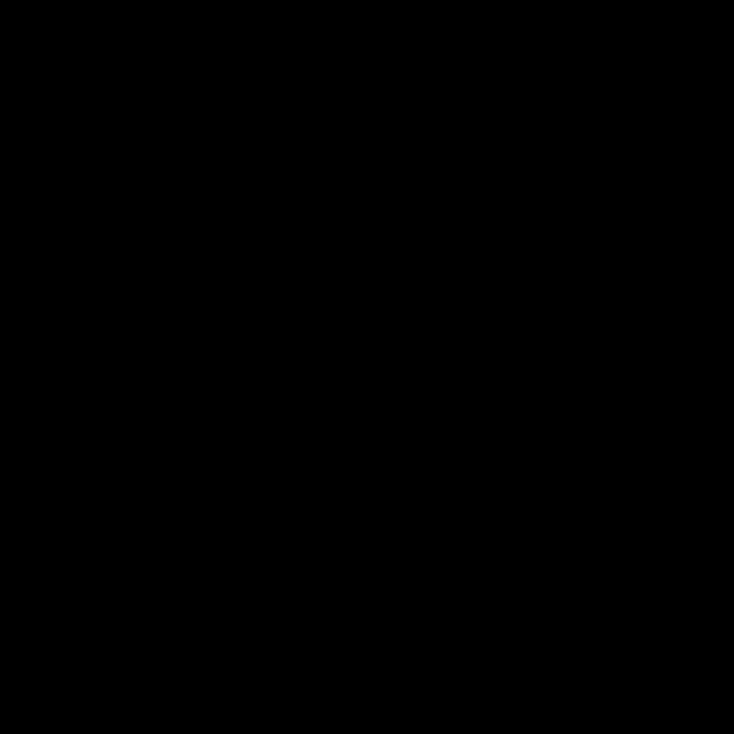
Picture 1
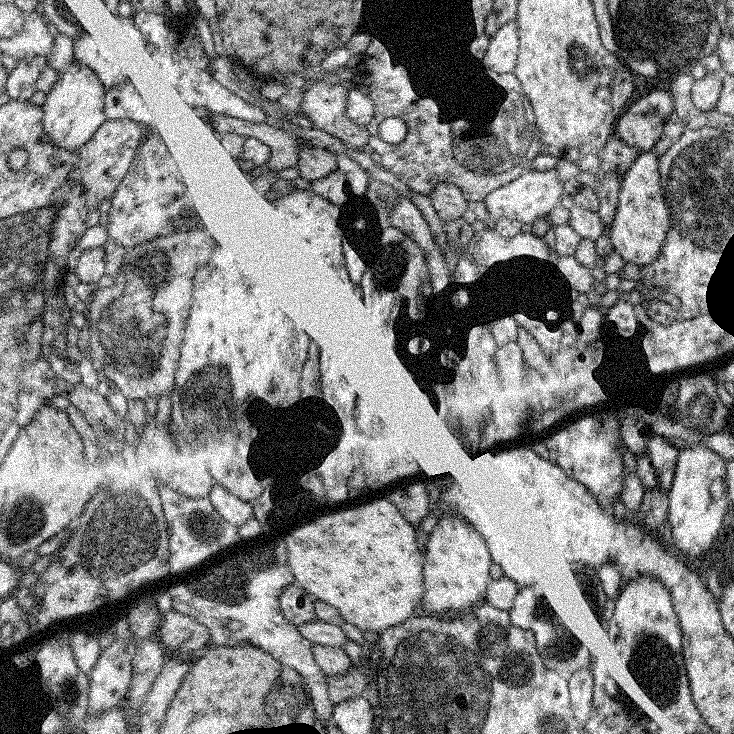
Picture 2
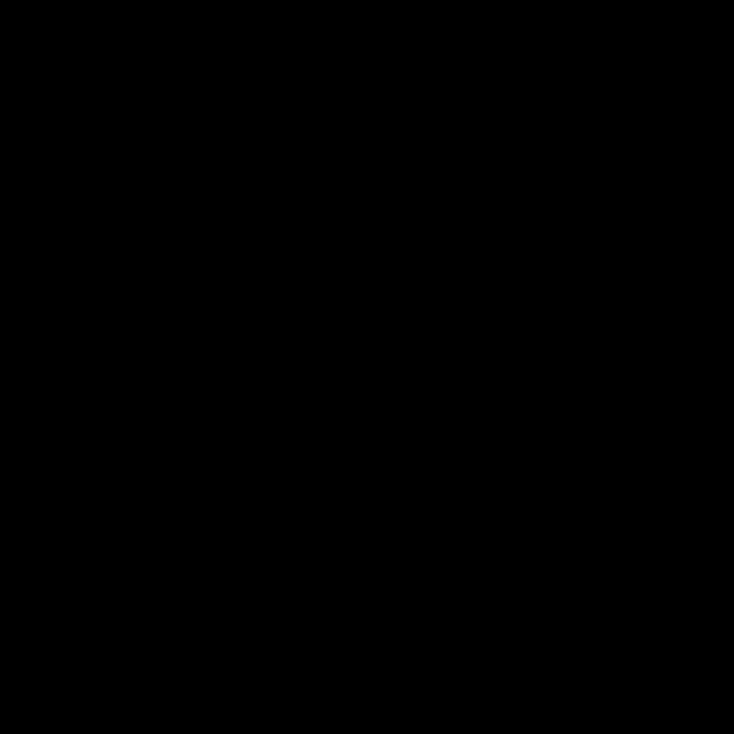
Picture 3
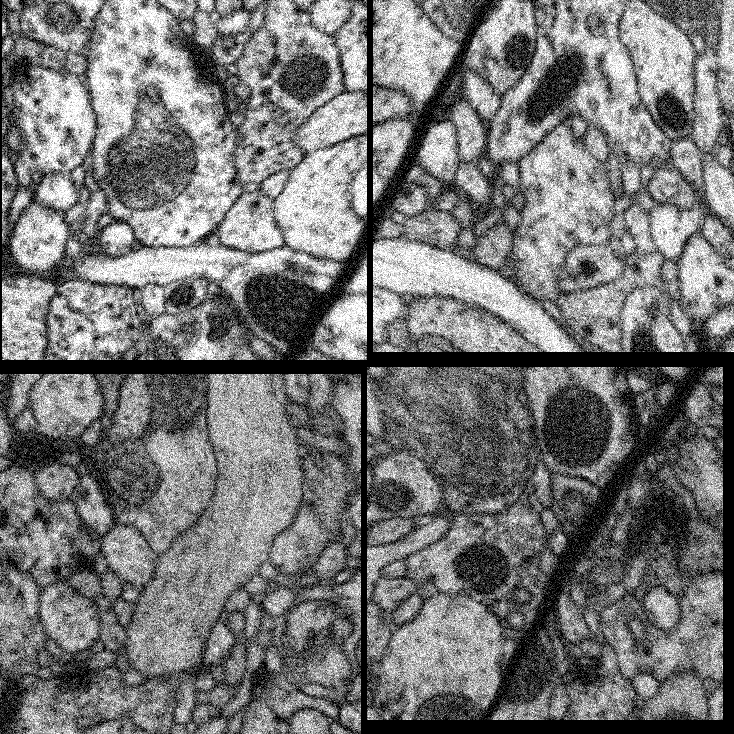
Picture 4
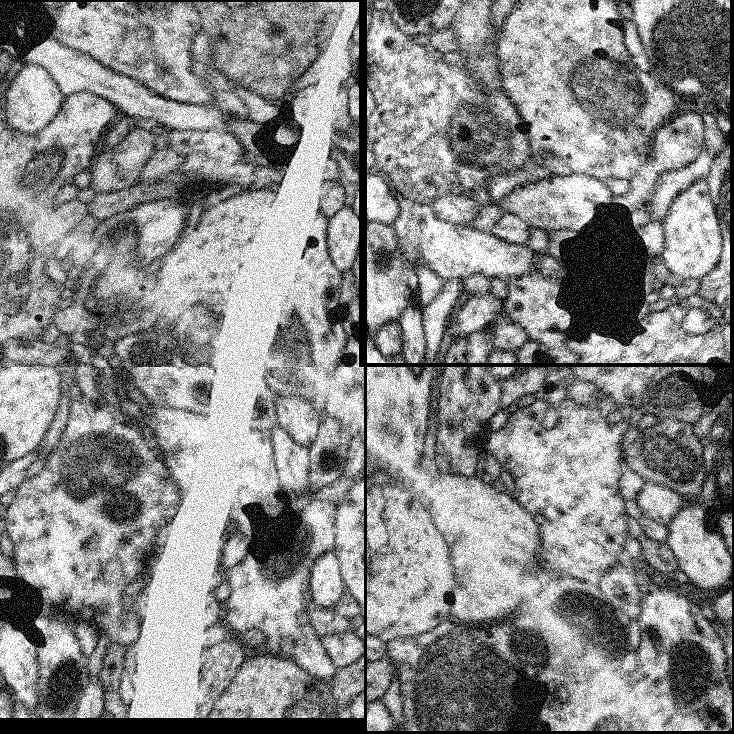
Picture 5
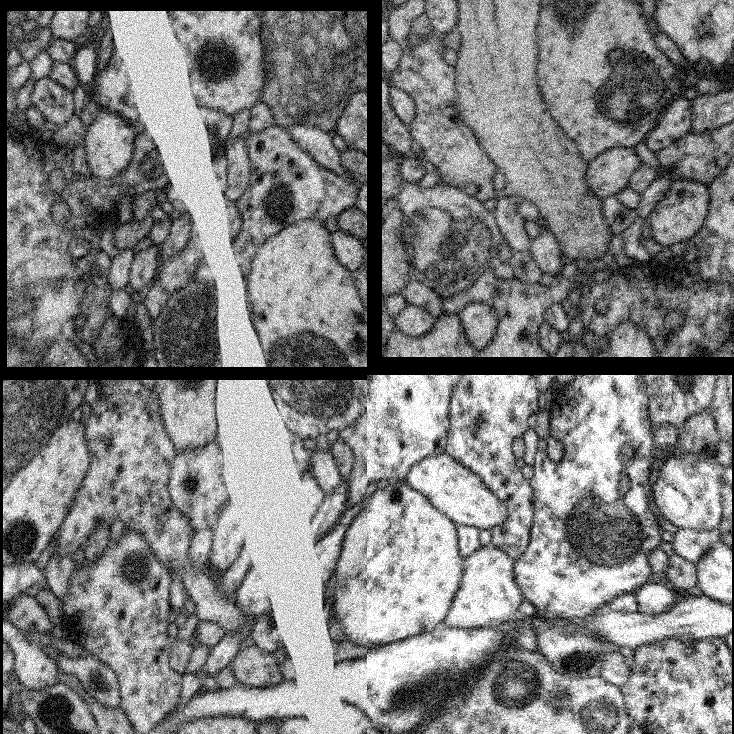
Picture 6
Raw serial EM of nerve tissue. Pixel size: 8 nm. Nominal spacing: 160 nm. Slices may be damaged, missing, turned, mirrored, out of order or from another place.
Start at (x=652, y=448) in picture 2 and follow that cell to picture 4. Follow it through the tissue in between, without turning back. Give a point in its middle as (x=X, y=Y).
(x=53, y=112)

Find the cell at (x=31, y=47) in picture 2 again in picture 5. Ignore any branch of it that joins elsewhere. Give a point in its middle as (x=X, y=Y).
(x=76, y=72)

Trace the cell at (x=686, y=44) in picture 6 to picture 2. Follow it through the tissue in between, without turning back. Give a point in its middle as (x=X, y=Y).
(x=661, y=19)

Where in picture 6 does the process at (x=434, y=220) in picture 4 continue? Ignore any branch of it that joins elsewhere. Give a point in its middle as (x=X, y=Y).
(x=251, y=667)

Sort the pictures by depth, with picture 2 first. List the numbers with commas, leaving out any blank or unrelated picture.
2, 5, 6, 4

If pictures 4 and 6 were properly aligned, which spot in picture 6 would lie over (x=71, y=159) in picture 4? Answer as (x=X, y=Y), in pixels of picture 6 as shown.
(x=688, y=522)

